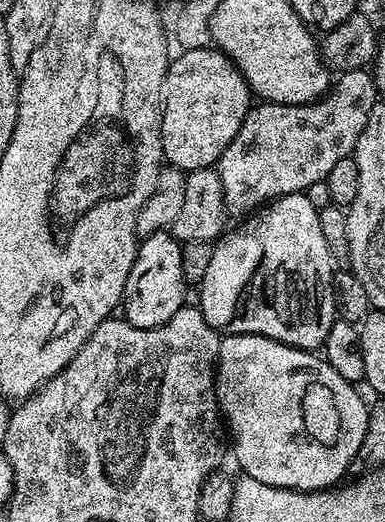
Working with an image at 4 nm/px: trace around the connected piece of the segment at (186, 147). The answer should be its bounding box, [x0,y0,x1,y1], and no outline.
[162,47,252,171]

